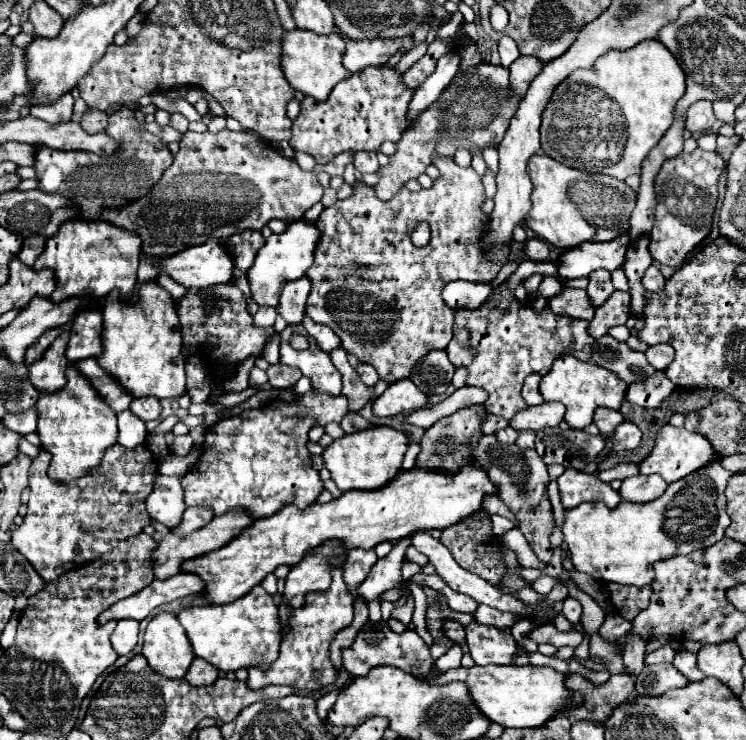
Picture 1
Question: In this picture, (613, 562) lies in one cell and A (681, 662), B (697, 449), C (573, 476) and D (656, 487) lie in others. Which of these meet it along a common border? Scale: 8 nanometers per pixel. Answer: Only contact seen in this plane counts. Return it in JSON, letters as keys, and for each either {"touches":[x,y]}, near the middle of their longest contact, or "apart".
{"A":"apart","B":{"touches":[692,471]},"C":{"touches":[595,500]},"D":{"touches":[648,501]}}

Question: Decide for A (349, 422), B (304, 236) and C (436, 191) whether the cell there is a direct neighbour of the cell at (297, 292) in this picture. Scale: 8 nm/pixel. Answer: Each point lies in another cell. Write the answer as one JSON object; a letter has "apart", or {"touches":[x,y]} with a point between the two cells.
{"A":"apart","B":{"touches":[284,285]},"C":{"touches":[308,294]}}

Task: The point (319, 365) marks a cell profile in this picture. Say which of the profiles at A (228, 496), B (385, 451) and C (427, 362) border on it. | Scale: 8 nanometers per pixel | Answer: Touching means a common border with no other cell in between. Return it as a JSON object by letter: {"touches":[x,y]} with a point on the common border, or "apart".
{"A":{"touches":[325,393]},"B":"apart","C":"apart"}

